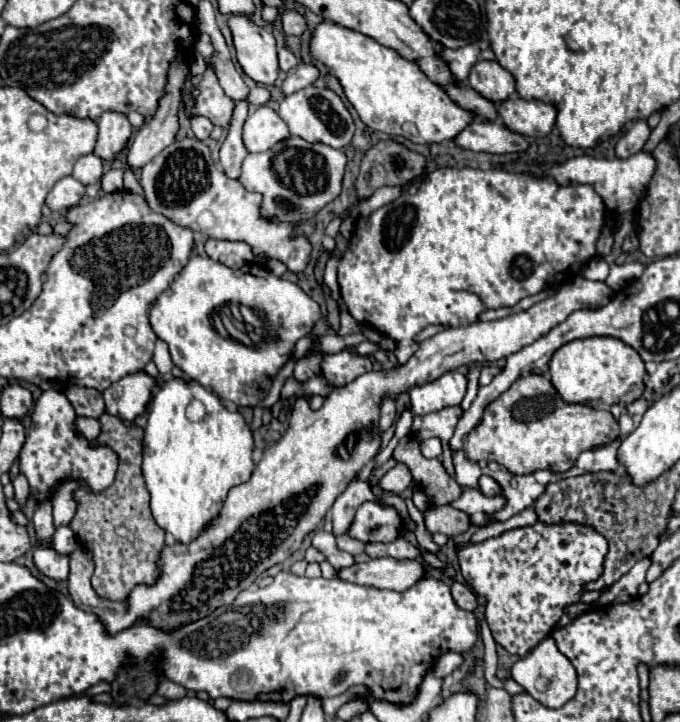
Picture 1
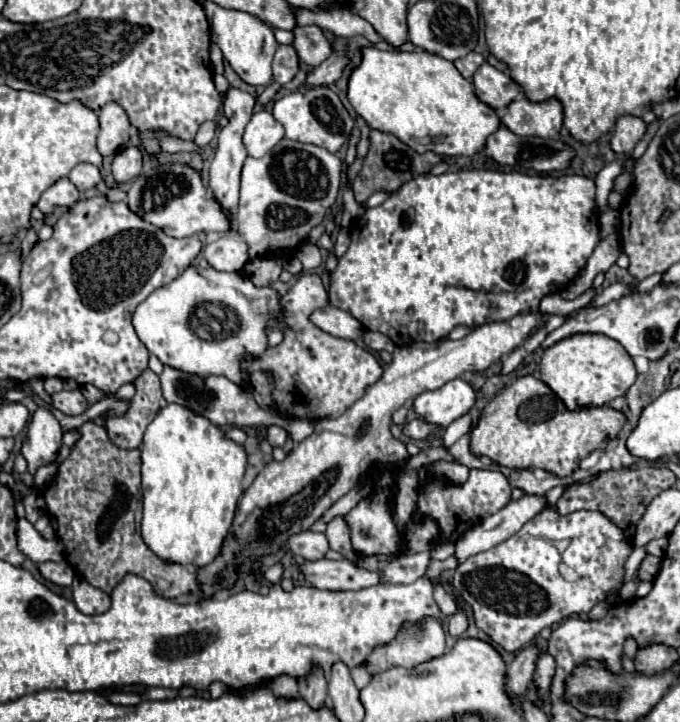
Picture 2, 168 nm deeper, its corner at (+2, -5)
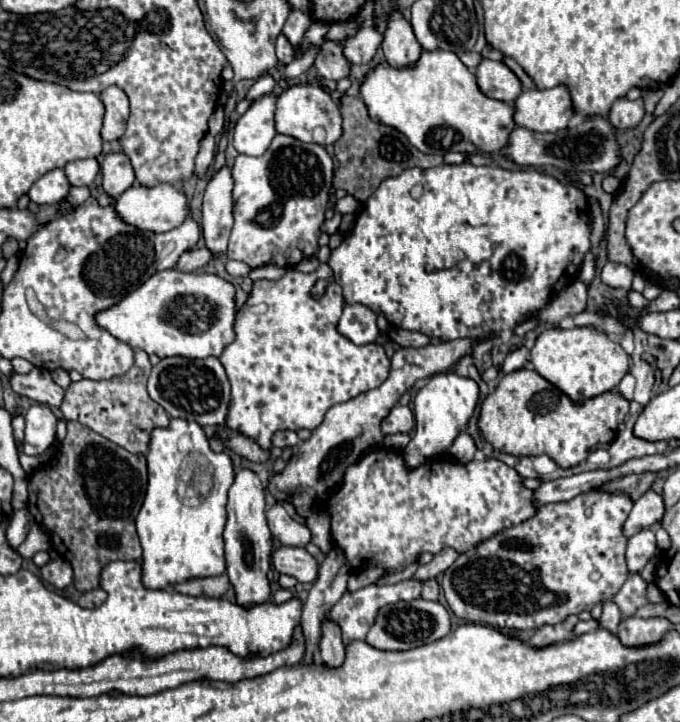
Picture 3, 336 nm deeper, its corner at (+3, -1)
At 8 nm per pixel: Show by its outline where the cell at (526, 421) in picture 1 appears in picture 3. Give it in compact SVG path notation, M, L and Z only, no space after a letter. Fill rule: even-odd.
M521 368L511 374L505 374L497 390L483 400L477 426L483 438L503 454L519 458L547 454L557 466L573 468L583 462L593 450L597 450L597 446L603 448L615 438L617 428L625 420L627 412L629 402L615 392L605 392L575 404L535 370ZM545 390L557 394L557 402L553 406L533 400Z

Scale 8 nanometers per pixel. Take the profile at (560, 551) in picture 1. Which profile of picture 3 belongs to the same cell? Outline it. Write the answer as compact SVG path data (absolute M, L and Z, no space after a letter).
M585 492L569 502L545 504L537 508L533 518L497 532L479 546L463 552L453 566L445 570L443 592L455 612L455 616L473 622L487 624L497 630L535 630L549 622L561 622L571 614L591 610L599 602L611 600L629 576L625 566L627 536L623 534L623 522L629 516L633 502L627 494Z

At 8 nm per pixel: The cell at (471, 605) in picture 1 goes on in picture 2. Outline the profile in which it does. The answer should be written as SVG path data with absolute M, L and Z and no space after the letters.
M434 584L434 602L438 604L438 608L444 616L456 612L456 604L454 604L452 596L442 588L442 584Z

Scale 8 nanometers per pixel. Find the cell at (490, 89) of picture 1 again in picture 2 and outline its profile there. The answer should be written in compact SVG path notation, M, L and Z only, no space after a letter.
M484 62L474 74L474 90L484 104L498 110L508 106L518 96L520 86L508 74Z

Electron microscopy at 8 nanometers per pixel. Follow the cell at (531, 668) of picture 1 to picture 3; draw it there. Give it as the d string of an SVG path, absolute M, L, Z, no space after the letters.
M591 618L591 620L579 620L577 626L573 628L573 636L581 636L585 632L595 632L599 628L599 624Z

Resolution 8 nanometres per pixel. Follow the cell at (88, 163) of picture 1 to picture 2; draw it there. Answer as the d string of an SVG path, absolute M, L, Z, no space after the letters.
M78 164L76 168L72 168L72 172L68 174L68 178L72 180L72 184L80 192L86 192L86 190L94 188L102 180L100 170L94 164Z

